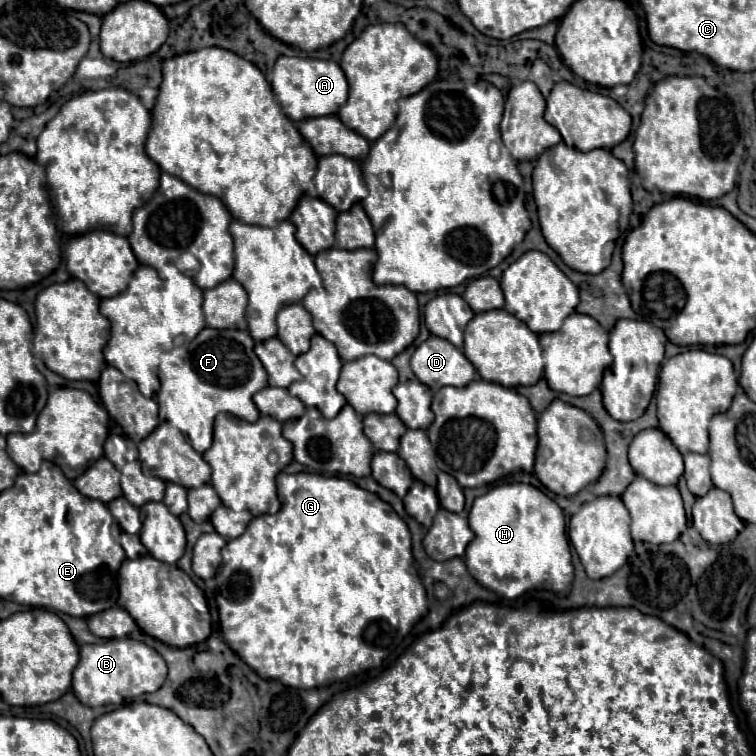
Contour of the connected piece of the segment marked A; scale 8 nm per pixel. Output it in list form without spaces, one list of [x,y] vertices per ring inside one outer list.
[[[280,56],[274,64],[272,90],[284,114],[292,122],[302,122],[304,118],[318,118],[324,114],[336,114],[340,106],[348,100],[346,74],[334,60]]]

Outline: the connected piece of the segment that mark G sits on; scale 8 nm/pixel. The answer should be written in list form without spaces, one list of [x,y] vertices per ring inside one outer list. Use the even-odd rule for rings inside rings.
[[[280,474],[276,478],[278,482],[278,496],[282,500],[282,508],[274,516],[256,516],[248,530],[234,540],[228,540],[228,544],[222,550],[222,566],[216,574],[218,584],[218,596],[216,604],[220,610],[220,626],[226,644],[252,668],[260,678],[272,678],[274,682],[280,682],[284,686],[292,688],[320,688],[334,684],[338,680],[344,680],[352,674],[358,674],[362,670],[370,670],[380,666],[394,646],[402,642],[402,638],[412,630],[412,626],[422,620],[428,612],[426,602],[426,590],[418,576],[418,570],[414,566],[412,558],[412,542],[410,542],[410,530],[404,524],[404,520],[394,512],[390,504],[380,500],[376,494],[358,488],[354,482],[336,478],[336,476],[322,476],[322,474]],[[268,534],[274,536],[274,540],[268,538]]]

